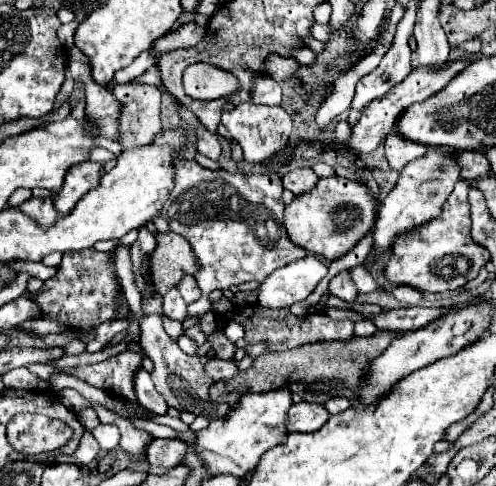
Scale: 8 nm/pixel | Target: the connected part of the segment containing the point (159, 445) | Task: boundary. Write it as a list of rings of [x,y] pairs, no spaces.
[[[153,439],[145,451],[145,461],[151,467],[177,467],[187,451],[187,445],[179,439]]]

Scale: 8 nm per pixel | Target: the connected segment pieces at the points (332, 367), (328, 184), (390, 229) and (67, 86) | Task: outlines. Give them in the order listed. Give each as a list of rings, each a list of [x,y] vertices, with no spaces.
[[[377,331],[373,337],[365,337],[365,339],[355,337],[349,343],[325,341],[325,343],[311,343],[305,347],[297,347],[293,351],[285,351],[277,355],[265,353],[265,355],[259,355],[257,361],[253,361],[253,365],[247,371],[239,373],[231,381],[213,383],[209,389],[209,397],[219,403],[235,405],[241,399],[241,395],[245,395],[245,391],[253,389],[257,393],[265,393],[265,391],[289,387],[303,401],[309,401],[309,403],[325,403],[331,397],[353,399],[359,389],[363,369],[373,357],[385,351],[385,347],[391,343],[393,337],[395,335],[391,331]]]
[[[343,177],[319,179],[319,183],[303,195],[297,195],[283,215],[283,223],[289,239],[305,249],[313,251],[327,261],[335,261],[357,245],[357,241],[373,229],[375,223],[375,201],[367,185],[349,181]]]
[[[431,147],[425,157],[419,157],[405,165],[405,169],[399,173],[399,179],[395,187],[389,191],[385,201],[379,205],[377,223],[373,229],[375,235],[375,251],[389,249],[395,235],[401,235],[433,217],[439,215],[441,205],[453,191],[453,185],[461,179],[459,163],[455,157],[455,149],[451,147]]]
[[[73,79],[65,80],[65,83],[61,87],[61,91],[59,91],[55,99],[55,105],[53,106],[53,111],[57,111],[57,109],[63,103],[65,103],[65,101],[69,101],[74,85],[75,85],[75,81]]]

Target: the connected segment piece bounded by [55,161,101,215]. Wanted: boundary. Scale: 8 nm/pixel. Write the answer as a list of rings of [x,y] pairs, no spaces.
[[[85,161],[73,165],[65,175],[61,191],[55,195],[59,215],[67,215],[87,191],[99,185],[99,179],[101,179],[101,163]]]

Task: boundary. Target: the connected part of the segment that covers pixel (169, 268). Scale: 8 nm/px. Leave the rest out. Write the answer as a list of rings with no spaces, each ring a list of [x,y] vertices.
[[[155,233],[157,239],[157,249],[149,255],[149,277],[159,295],[165,295],[169,287],[175,287],[183,275],[193,275],[197,271],[197,265],[193,263],[193,251],[189,251],[189,243],[181,239],[177,233]]]

